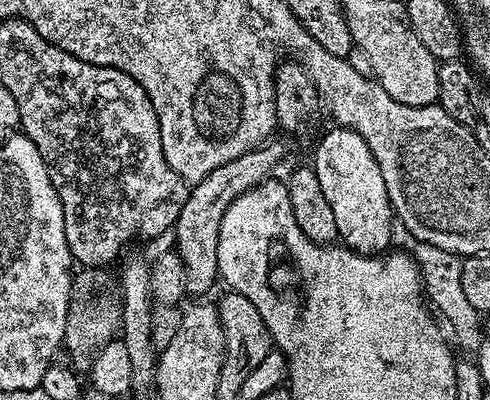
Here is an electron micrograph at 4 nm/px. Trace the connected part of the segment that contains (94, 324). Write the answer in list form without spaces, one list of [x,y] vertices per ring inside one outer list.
[[[83,268],[74,273],[71,281],[71,297],[65,322],[63,343],[66,351],[71,351],[70,363],[76,369],[90,369],[95,361],[95,353],[104,348],[110,340],[120,335],[119,319],[123,313],[123,305],[116,281],[107,268]]]

